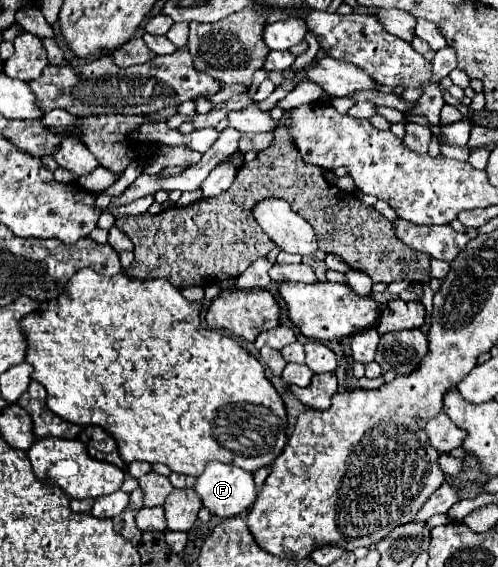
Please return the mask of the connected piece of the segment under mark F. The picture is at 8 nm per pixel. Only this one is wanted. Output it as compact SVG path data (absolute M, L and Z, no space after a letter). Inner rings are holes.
M221 462L207 464L205 472L197 478L195 492L201 496L203 506L221 518L247 512L257 498L253 474L239 466Z

